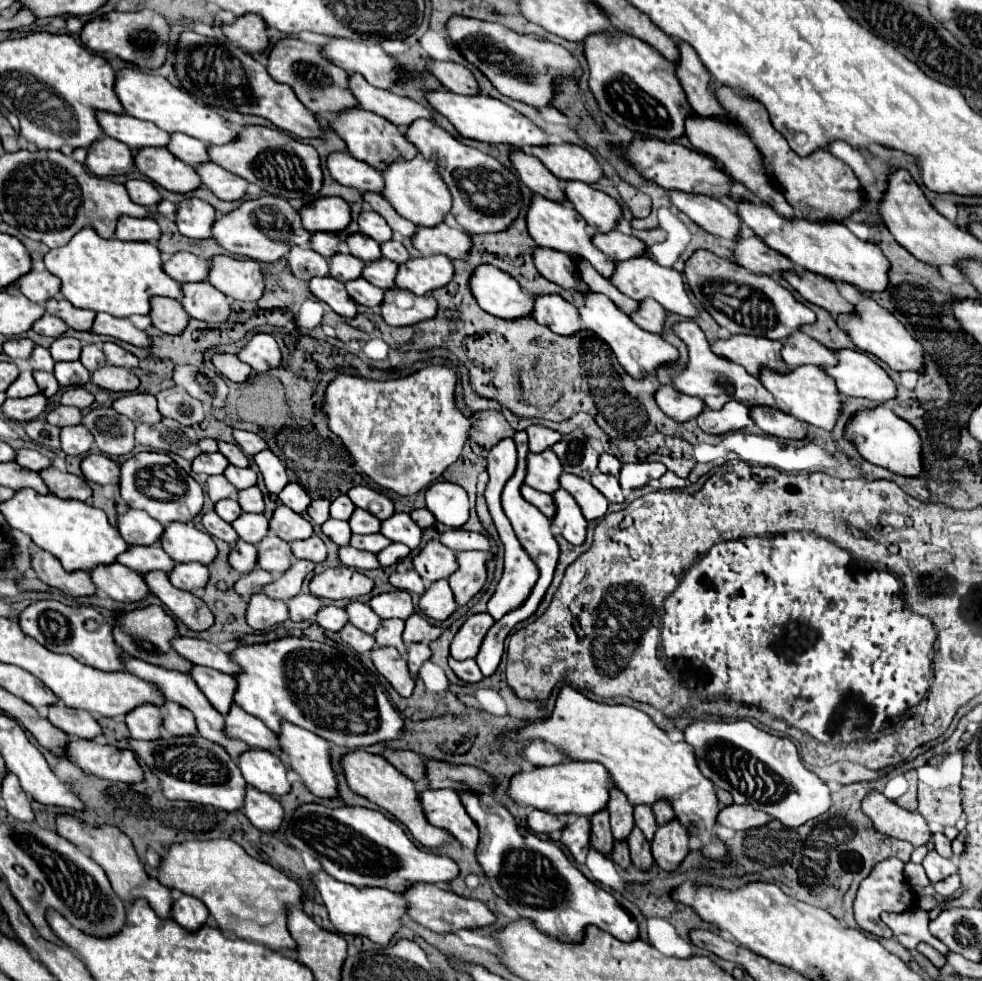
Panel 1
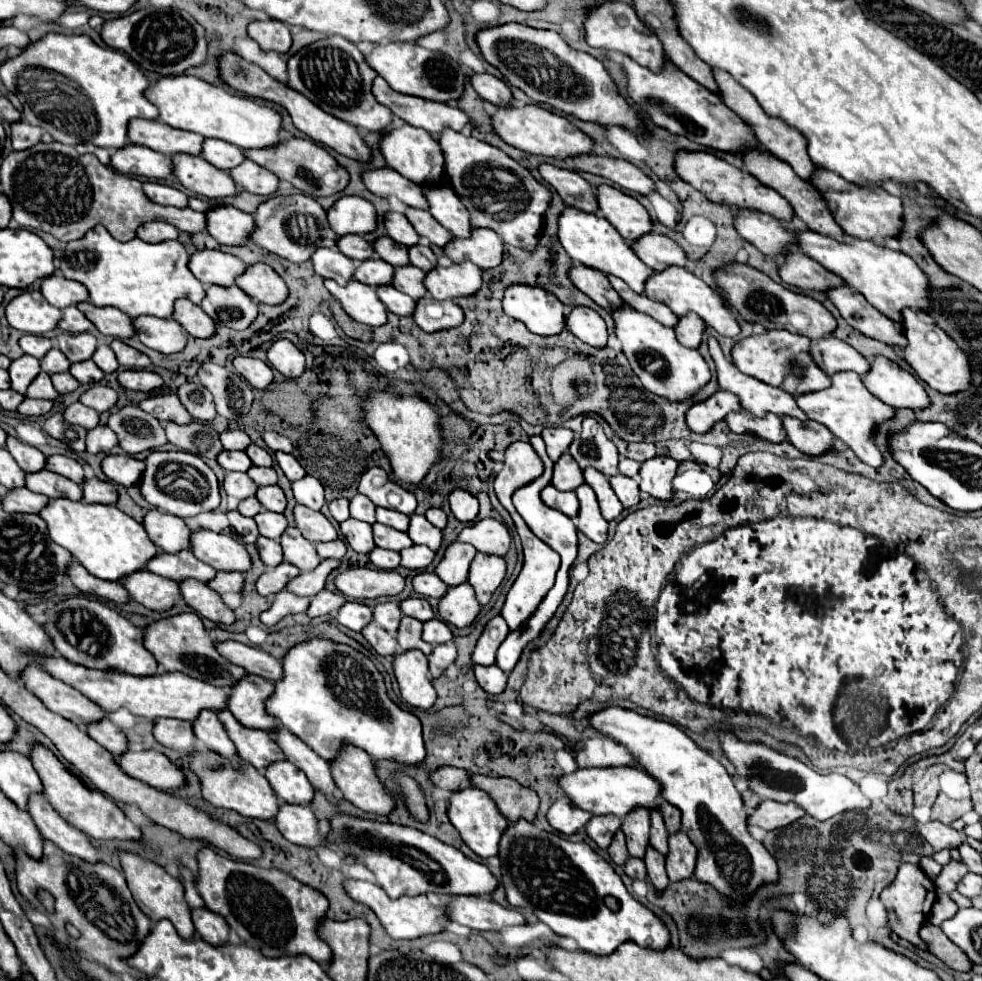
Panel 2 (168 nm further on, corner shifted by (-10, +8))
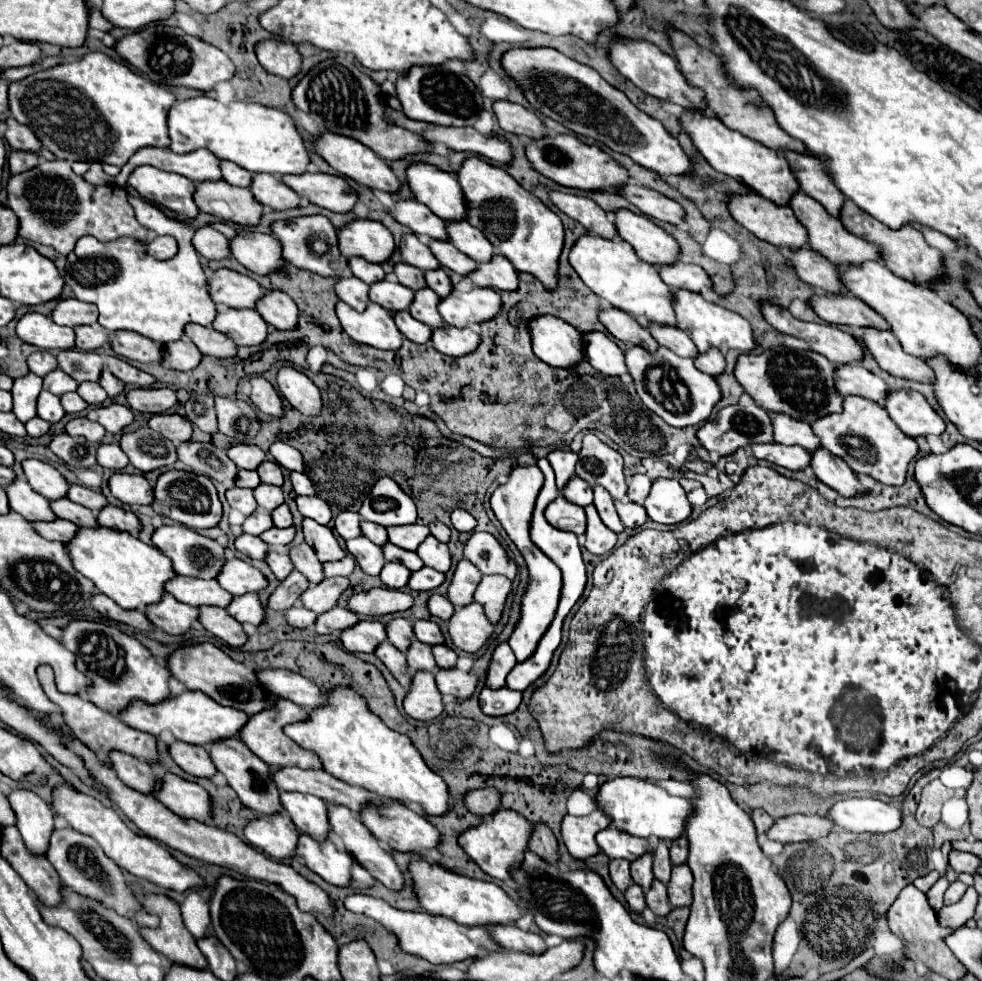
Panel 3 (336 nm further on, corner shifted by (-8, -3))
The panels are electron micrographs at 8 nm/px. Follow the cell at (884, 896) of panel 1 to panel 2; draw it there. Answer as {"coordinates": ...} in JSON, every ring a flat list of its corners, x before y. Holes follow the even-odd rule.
{"coordinates":[[903,863,899,867,899,873,895,877,895,881,883,889,881,893,881,903,885,905,887,913,889,913,889,923,891,923,891,931,895,931,901,939,909,941,911,945,915,945,921,951,929,951,927,943,923,943,923,939,919,937,919,929,921,925,927,921,929,911,933,907,937,899,937,889,933,885,933,881,923,873,923,869,919,865,911,865,911,863]]}

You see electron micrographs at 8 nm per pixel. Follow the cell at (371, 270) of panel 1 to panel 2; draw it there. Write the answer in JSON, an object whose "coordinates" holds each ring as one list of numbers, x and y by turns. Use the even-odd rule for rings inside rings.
{"coordinates":[[405,265,405,267,397,267,395,269,395,279,393,279,393,287,399,289,401,293,409,295,411,299,419,301,427,295,427,287,423,285,423,277,425,271,413,267,413,265]]}

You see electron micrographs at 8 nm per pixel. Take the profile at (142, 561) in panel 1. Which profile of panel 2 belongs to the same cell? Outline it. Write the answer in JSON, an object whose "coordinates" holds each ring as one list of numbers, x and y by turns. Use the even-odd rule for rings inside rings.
{"coordinates":[[181,551,175,555,163,553,149,561,149,571,173,581,185,581,185,579,197,579,201,583,211,581,215,577,215,569,197,557,193,557,191,551]]}

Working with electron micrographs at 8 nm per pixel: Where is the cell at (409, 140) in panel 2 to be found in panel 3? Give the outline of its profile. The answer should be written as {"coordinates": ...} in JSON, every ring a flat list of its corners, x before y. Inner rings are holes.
{"coordinates":[[427,162,411,164,405,174,417,202,425,204,443,220,465,218,465,196,461,196,461,186,453,174]]}

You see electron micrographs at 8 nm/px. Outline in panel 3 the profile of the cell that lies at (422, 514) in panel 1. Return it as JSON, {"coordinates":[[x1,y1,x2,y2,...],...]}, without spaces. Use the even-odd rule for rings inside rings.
{"coordinates":[[433,522,433,524,429,524,429,530,431,530,431,534,439,540,439,542,449,542,449,528,443,524,443,522]]}

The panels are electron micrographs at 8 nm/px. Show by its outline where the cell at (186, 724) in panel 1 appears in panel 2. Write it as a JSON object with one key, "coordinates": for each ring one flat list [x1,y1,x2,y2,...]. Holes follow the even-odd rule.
{"coordinates":[[203,711,203,713,199,715,199,721,193,723,193,731,195,731,197,741,199,741,205,749,215,751,215,753,219,753,221,757,229,759,231,765,235,765,235,769,241,767,241,759,239,759,239,755,237,755,237,749,235,749,235,745,231,743,229,735,227,735,227,731,225,731,225,727,223,727,223,723,217,719,215,713]]}

